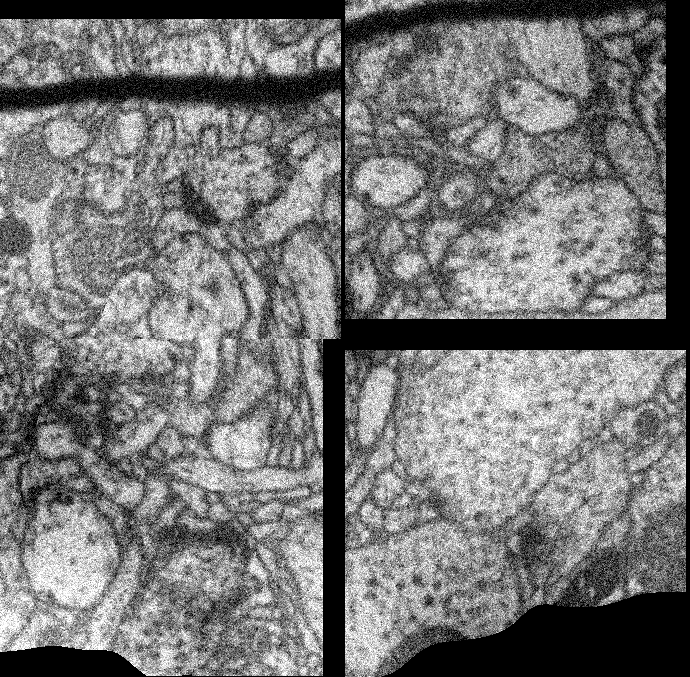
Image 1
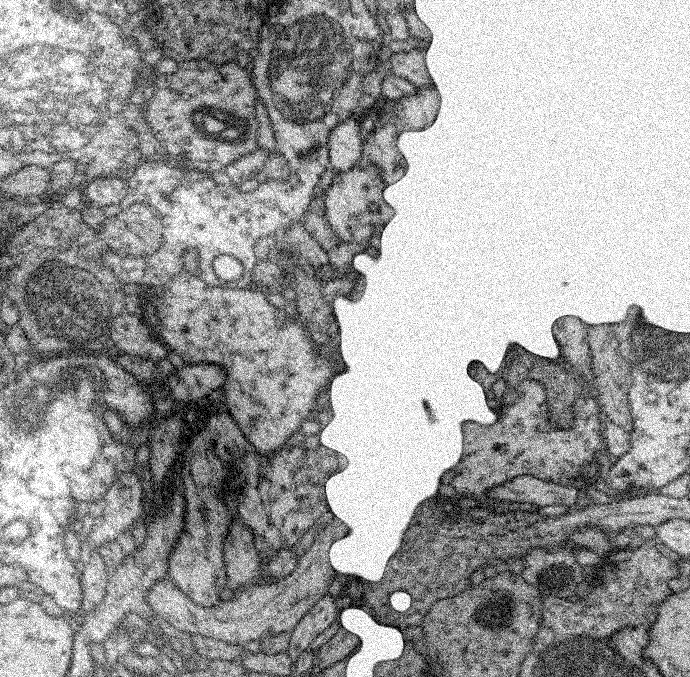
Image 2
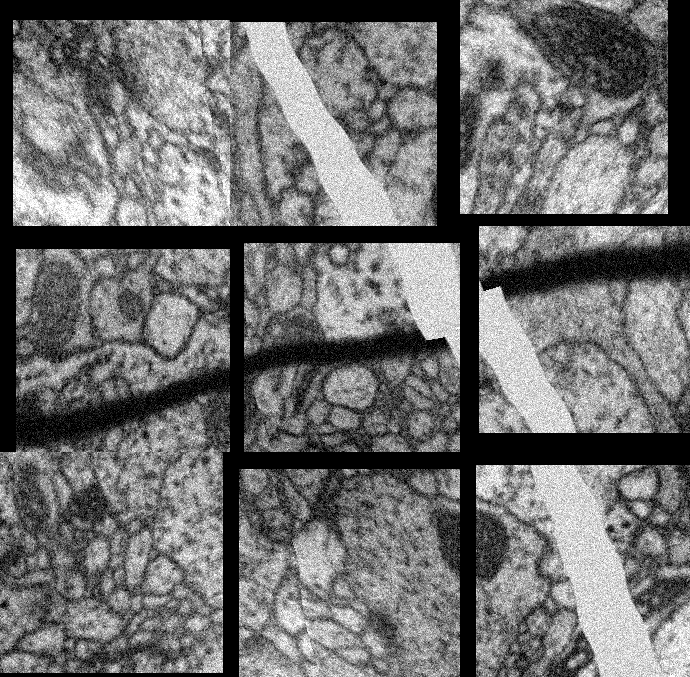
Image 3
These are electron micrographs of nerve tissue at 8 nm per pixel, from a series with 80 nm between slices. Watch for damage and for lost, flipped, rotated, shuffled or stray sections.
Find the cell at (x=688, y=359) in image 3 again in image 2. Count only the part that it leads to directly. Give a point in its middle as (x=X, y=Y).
(x=613, y=378)

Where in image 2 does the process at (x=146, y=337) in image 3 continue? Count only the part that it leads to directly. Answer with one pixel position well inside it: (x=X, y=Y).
(x=108, y=192)

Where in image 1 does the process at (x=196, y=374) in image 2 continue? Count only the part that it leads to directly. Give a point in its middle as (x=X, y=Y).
(x=304, y=191)

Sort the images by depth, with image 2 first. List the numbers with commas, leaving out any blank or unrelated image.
2, 1, 3

